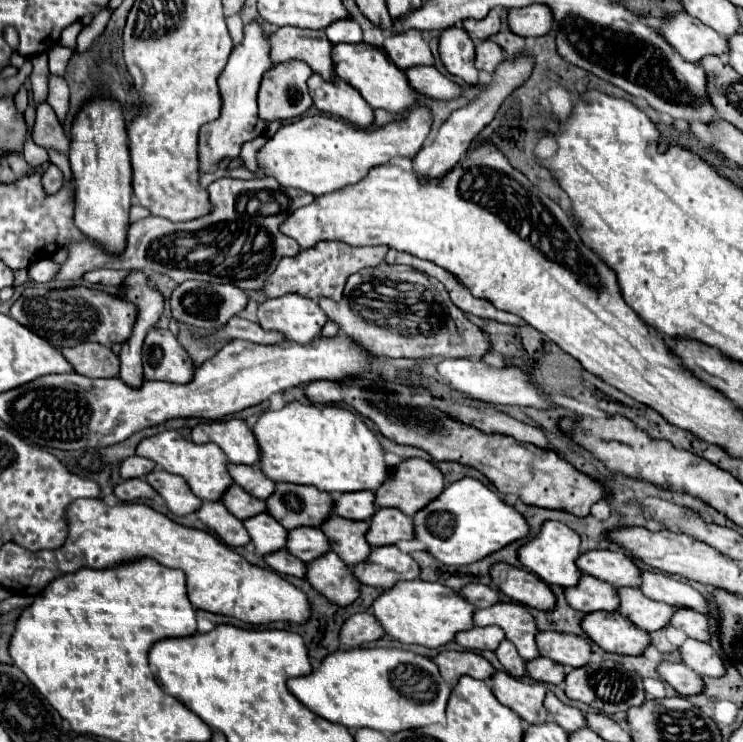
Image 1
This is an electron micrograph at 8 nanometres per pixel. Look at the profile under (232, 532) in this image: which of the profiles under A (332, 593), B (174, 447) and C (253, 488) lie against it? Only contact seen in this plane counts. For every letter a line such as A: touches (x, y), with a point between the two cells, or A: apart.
A: apart
B: touches (214, 501)
C: apart

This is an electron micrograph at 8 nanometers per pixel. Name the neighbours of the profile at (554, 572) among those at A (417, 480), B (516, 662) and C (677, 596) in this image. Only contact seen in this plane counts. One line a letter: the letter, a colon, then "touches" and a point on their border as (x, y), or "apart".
A: apart
B: apart
C: apart

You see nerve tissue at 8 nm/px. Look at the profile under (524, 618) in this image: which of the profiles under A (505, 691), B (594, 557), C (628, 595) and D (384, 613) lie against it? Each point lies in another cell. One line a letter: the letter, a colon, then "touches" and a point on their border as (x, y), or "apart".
A: apart
B: apart
C: apart
D: touches (472, 617)

